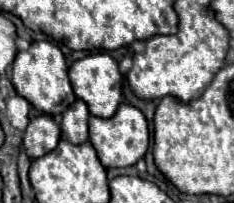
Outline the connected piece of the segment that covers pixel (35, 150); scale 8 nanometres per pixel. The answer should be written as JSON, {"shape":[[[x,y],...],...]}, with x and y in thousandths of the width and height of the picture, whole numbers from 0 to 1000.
{"shape":[[[167,567],[115,616],[98,655],[98,724],[132,783],[158,783],[226,744],[252,704],[252,675],[252,616],[209,567]]]}

